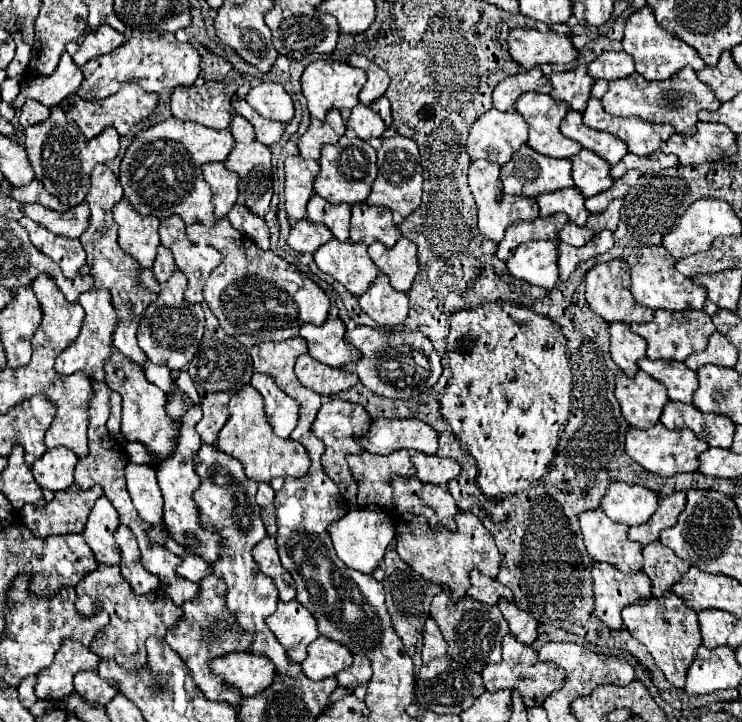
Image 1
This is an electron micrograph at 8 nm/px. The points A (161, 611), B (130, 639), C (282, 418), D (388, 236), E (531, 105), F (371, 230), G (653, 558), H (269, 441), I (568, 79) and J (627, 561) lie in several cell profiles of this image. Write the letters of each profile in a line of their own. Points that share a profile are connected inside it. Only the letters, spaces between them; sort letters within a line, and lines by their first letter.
A B
C
D F
E
G
H
I
J

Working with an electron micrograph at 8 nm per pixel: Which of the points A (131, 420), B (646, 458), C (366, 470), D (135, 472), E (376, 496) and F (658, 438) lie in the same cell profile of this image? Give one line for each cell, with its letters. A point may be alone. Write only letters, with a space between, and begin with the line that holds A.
A
B F
C E
D

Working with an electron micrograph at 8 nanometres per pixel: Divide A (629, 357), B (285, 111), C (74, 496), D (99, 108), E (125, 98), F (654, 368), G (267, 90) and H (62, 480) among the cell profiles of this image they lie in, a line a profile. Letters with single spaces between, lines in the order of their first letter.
A
B G
C
D E
F
H

